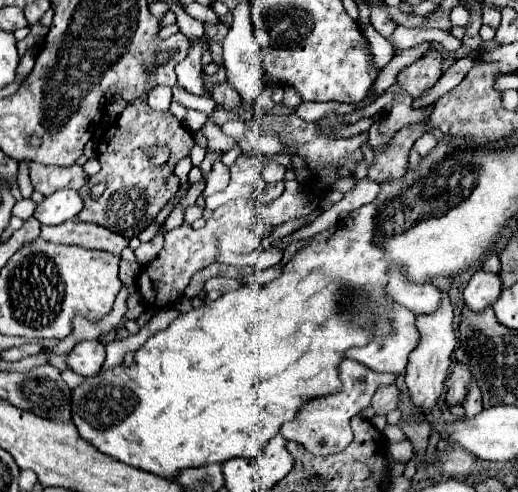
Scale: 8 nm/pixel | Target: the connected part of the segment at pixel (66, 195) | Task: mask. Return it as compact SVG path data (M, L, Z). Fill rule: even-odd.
M60 190L52 196L48 196L42 204L36 206L34 216L42 222L42 224L62 224L74 216L78 216L78 212L84 208L84 200L80 196L78 190Z

